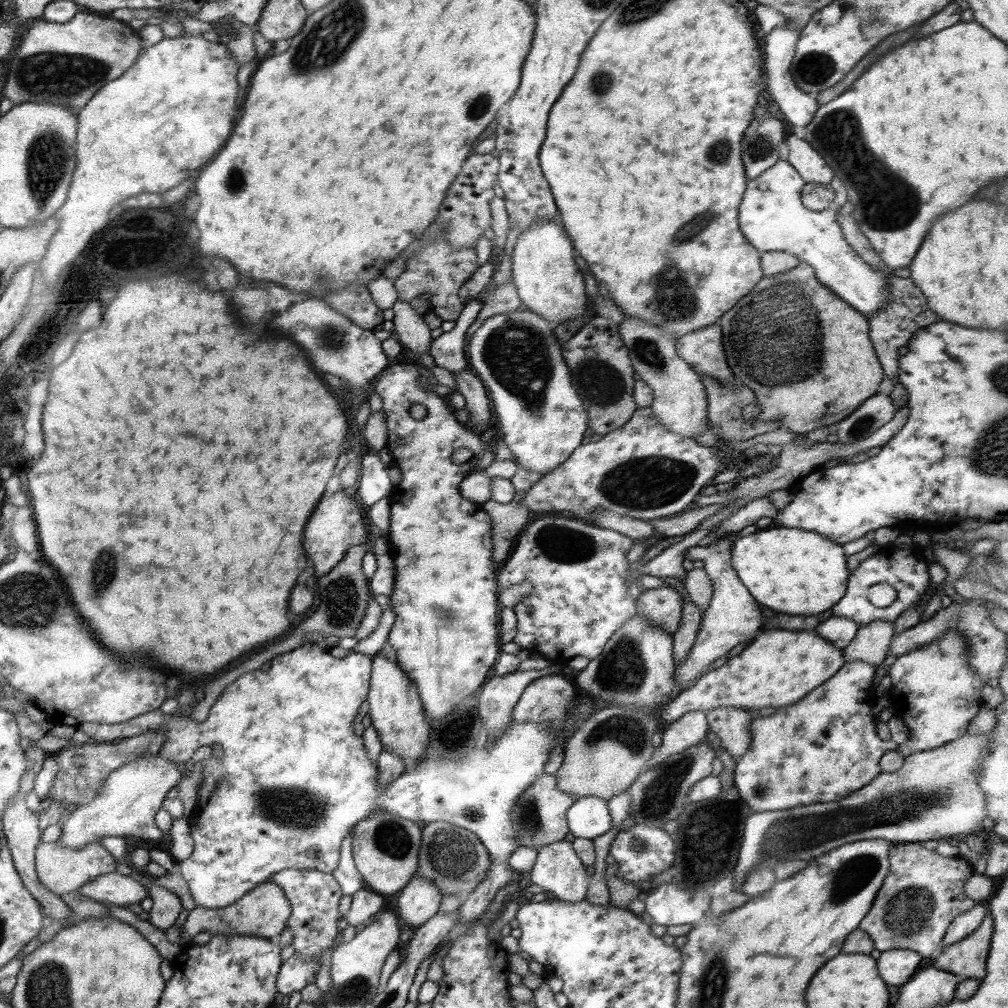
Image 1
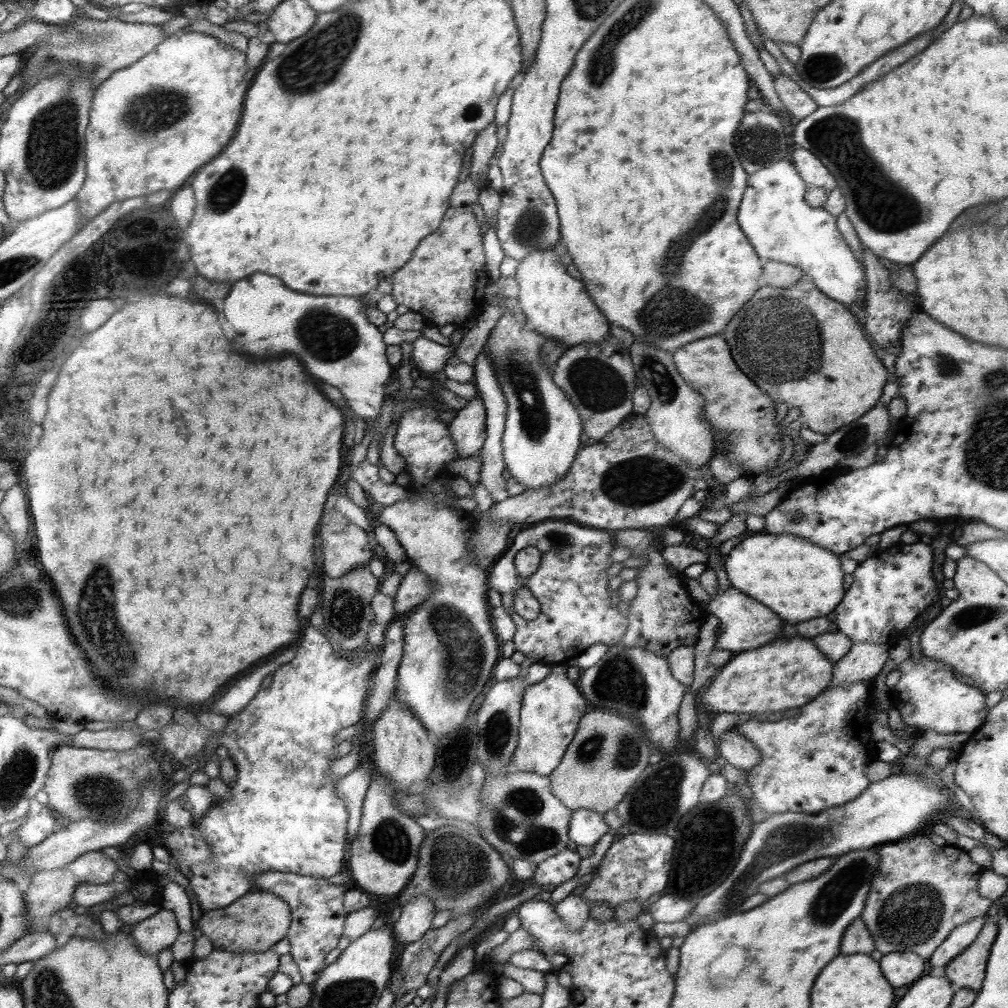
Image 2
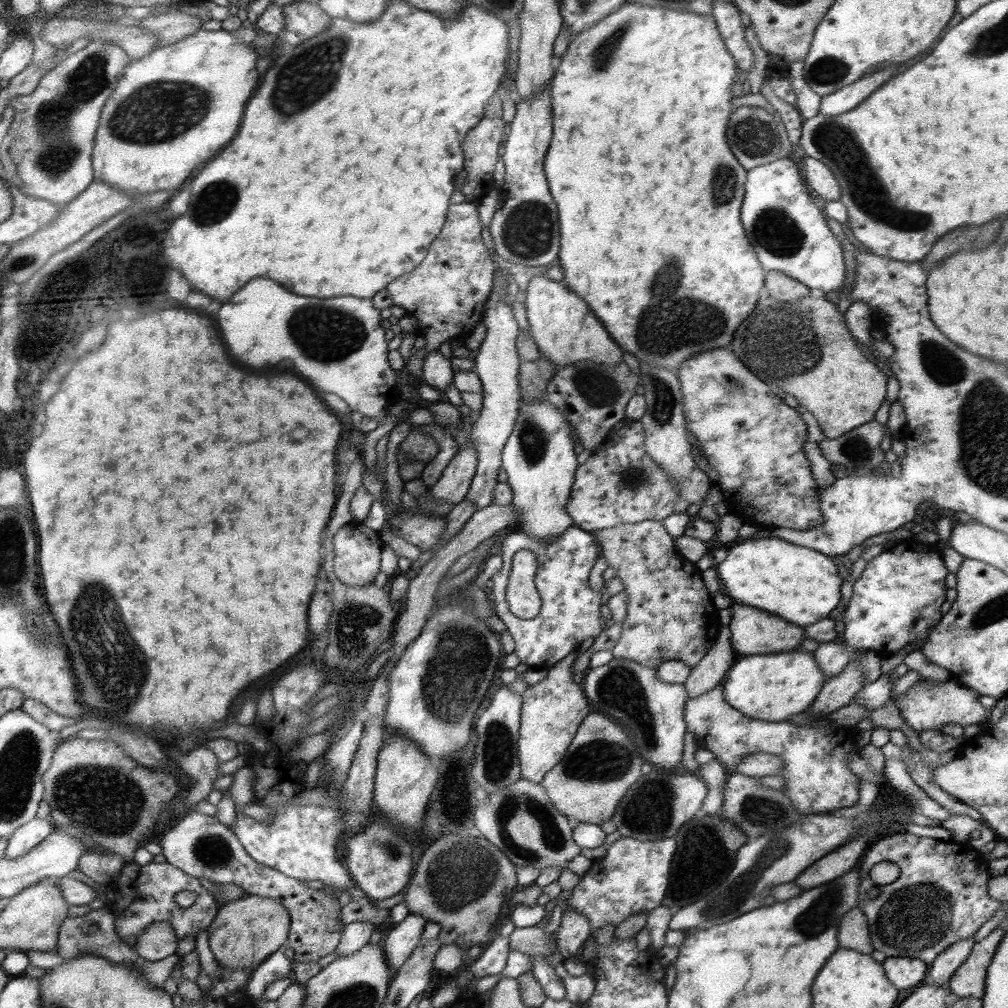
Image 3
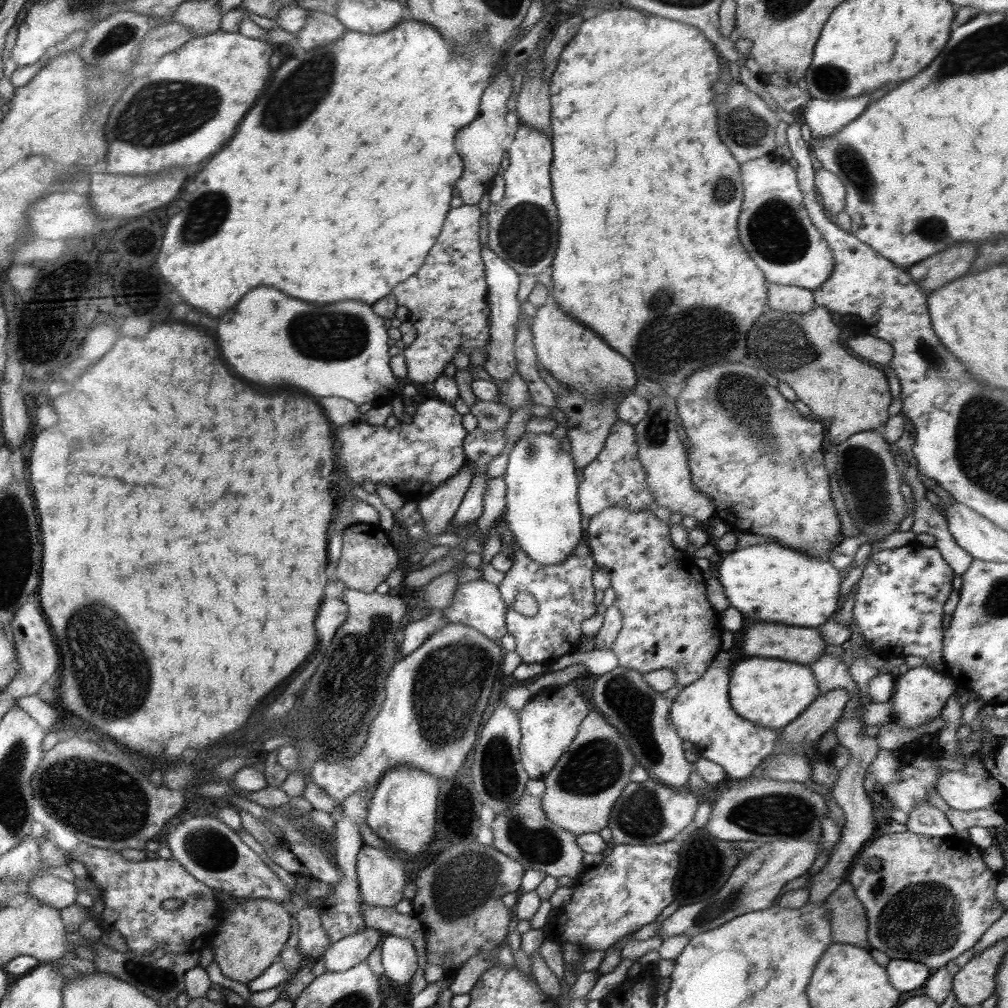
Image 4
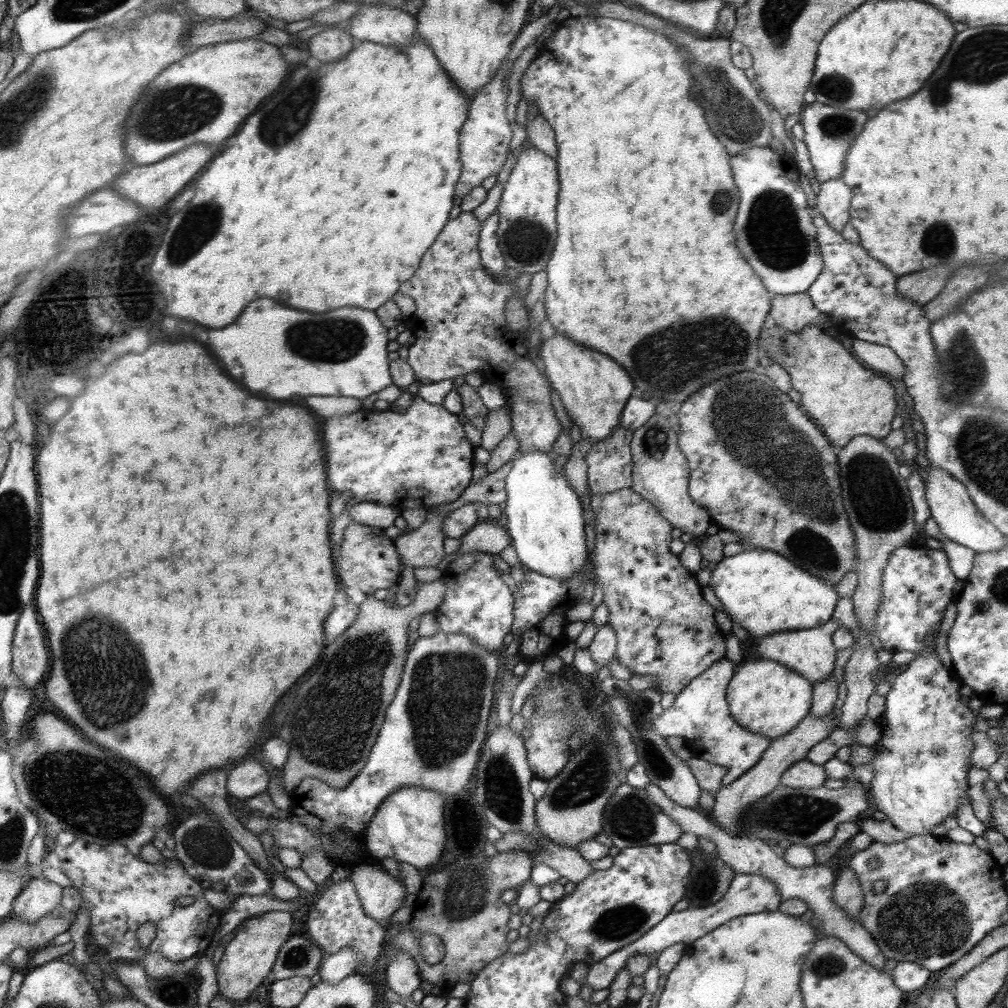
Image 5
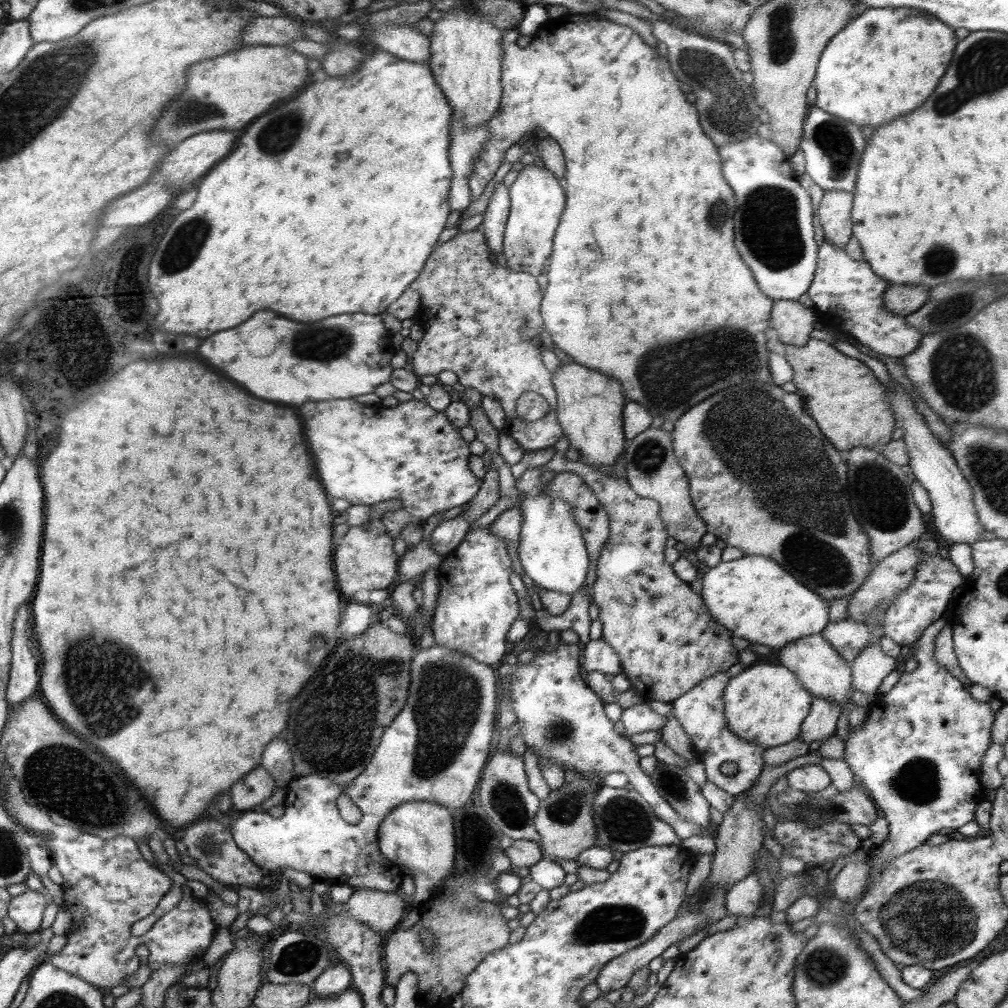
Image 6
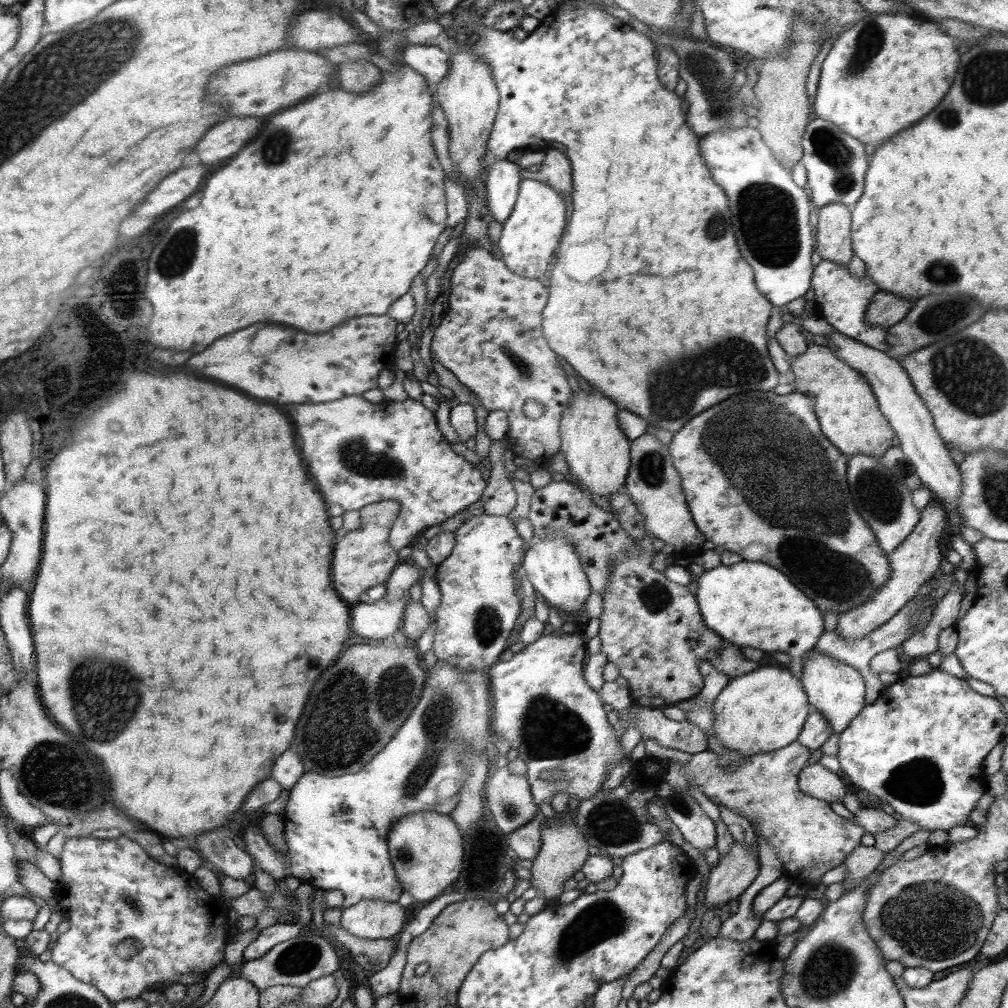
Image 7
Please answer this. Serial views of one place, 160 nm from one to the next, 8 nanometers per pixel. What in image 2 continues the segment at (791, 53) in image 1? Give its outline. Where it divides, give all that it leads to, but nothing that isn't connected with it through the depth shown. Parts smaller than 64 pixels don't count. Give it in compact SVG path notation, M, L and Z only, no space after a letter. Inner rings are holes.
M781 70L777 75L772 76L774 77L774 90L788 114L804 120L817 110L816 102L792 78L785 76Z

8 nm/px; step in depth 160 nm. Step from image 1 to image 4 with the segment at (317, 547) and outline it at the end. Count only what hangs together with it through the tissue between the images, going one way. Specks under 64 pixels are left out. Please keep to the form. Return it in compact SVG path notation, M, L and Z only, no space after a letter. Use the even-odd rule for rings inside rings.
M356 522L344 530L344 546L342 546L340 562L336 566L338 578L348 589L362 593L374 593L375 589L385 582L388 575L399 565L398 556L392 539L386 535L379 525Z

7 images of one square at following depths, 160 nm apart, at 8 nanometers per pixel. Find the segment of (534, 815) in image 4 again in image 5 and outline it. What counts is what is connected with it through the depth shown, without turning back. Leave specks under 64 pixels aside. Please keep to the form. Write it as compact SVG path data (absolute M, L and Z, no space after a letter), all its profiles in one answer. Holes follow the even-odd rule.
M535 821L534 832L522 832L512 831L503 834L503 836L494 842L497 852L508 851L524 851L527 852L533 858L533 864L547 864L551 866L560 876L567 878L569 882L579 883L585 880L587 876L592 874L593 868L589 861L586 860L577 848L571 846L560 846L555 842L552 842L547 836L543 835L543 832L539 831L539 826Z

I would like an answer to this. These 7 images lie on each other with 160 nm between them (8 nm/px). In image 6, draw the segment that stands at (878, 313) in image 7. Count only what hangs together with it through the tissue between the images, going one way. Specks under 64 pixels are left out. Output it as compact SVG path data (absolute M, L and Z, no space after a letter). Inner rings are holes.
M891 283L884 291L881 308L906 318L929 299L929 290L930 287L924 284Z

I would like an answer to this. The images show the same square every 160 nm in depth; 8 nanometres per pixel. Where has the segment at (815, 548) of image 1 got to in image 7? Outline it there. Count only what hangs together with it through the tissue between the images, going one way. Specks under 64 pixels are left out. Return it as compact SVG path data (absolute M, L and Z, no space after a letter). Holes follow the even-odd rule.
M738 562L738 564L732 565L721 565L716 568L712 568L710 570L704 571L704 573L695 577L698 588L696 588L696 601L698 602L698 606L704 621L704 624L711 628L720 638L731 642L732 644L736 644L736 646L750 646L750 648L760 648L760 650L766 650L766 652L781 652L790 656L790 664L787 668L793 673L793 675L800 679L802 674L802 662L804 662L806 658L806 654L810 650L813 650L814 645L818 642L820 635L825 631L824 630L824 619L823 615L820 614L820 610L816 608L816 604L810 600L810 598L806 598L790 580L788 580L788 576L784 576L782 572L778 572L776 568L772 568L772 566L768 566L768 564L762 564L762 562Z

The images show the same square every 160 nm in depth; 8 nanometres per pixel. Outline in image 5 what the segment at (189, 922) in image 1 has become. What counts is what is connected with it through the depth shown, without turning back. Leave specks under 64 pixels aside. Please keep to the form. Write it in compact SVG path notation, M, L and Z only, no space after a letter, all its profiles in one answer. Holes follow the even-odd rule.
M271 910L258 916L251 916L239 924L242 928L224 947L223 955L217 965L219 994L231 999L232 1002L246 1002L265 978L272 975L271 970L280 947L294 932L295 920L291 912Z

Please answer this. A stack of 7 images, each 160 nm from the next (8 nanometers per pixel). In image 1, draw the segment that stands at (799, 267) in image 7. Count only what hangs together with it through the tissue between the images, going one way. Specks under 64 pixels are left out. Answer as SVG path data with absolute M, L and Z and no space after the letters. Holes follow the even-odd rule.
M778 159L758 178L747 180L739 204L739 227L743 236L756 250L787 252L813 268L820 284L866 316L883 309L888 303L887 274L878 272L848 244L833 208L816 212L801 201L801 191L807 183L785 159Z

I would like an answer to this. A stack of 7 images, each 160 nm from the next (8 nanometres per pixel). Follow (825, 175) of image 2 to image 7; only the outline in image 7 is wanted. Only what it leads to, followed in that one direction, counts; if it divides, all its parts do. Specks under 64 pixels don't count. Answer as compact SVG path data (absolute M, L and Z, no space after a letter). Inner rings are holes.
M833 202L818 209L815 231L816 244L821 258L838 264L848 264L853 257L851 245L851 208Z

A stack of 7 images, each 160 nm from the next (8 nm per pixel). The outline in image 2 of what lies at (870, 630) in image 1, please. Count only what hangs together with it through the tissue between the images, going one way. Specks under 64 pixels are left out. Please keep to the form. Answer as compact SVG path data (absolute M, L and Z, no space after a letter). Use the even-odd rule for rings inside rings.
M854 642L848 653L834 663L829 686L875 677L889 660L891 648L886 643Z

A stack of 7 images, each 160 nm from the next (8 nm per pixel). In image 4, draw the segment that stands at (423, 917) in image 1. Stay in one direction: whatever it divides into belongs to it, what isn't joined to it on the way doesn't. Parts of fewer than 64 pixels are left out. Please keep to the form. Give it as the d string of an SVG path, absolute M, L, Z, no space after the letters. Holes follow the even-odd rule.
M389 935L382 940L381 960L385 975L398 984L409 984L418 970L416 951L408 938Z

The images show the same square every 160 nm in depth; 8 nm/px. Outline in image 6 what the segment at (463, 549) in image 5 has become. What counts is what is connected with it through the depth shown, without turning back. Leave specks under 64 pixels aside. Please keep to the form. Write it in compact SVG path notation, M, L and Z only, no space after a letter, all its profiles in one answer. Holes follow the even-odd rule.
M518 506L508 508L488 527L492 534L496 534L498 538L502 538L506 542L506 550L508 550L508 556L512 560L512 570L519 574L521 578L524 570L517 548L523 522L522 513Z

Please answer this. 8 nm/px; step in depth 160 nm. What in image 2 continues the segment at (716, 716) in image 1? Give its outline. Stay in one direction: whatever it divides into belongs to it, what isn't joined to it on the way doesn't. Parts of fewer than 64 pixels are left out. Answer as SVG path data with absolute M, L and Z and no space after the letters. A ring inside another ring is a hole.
M730 727L722 734L717 744L717 756L726 758L726 762L734 768L748 771L754 768L761 759L760 751L752 741Z

